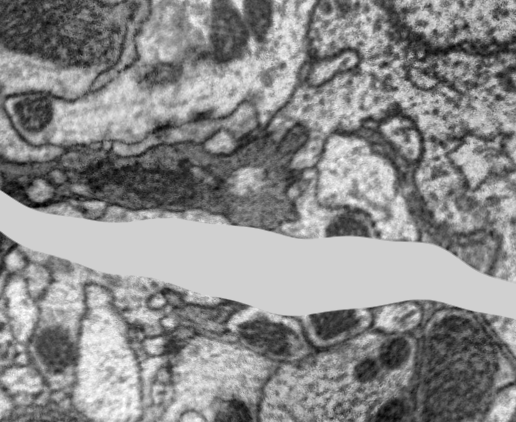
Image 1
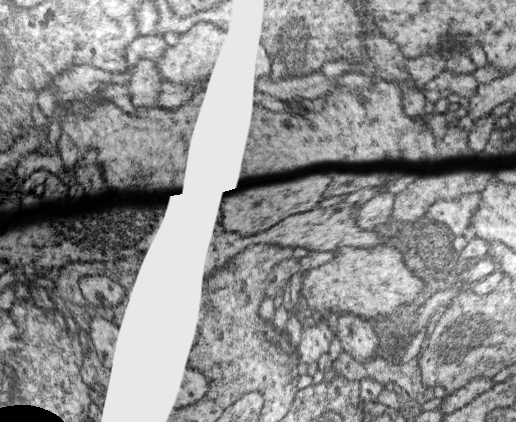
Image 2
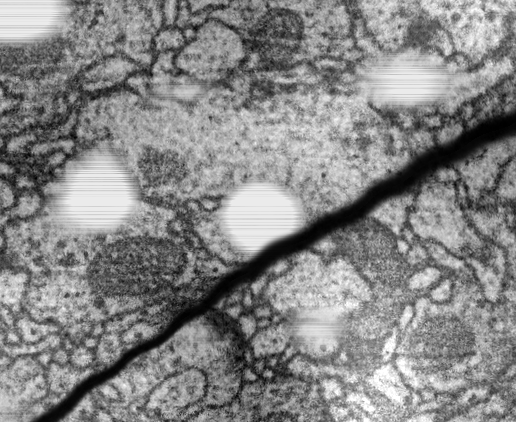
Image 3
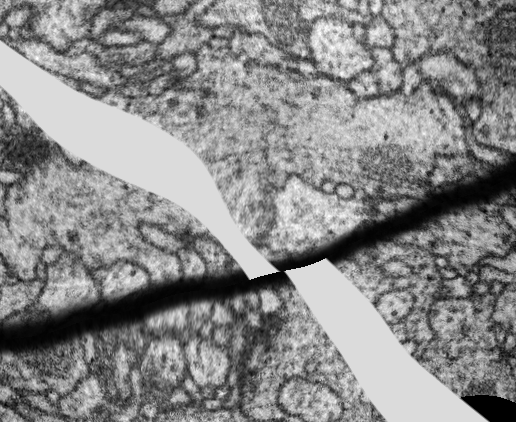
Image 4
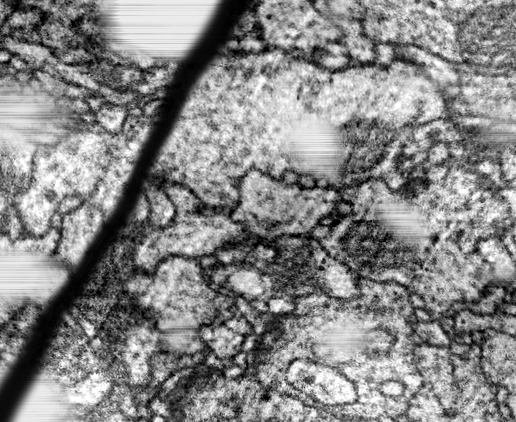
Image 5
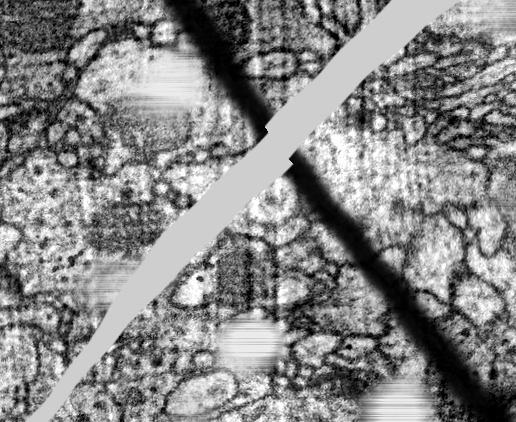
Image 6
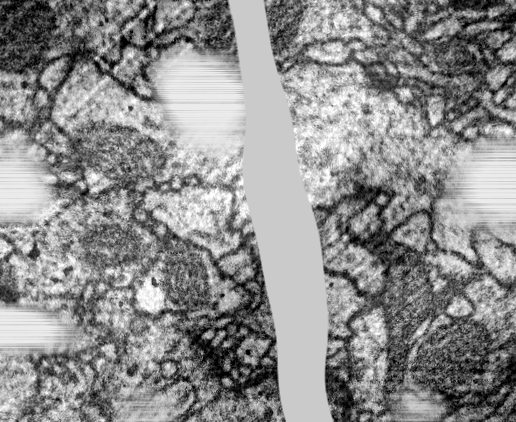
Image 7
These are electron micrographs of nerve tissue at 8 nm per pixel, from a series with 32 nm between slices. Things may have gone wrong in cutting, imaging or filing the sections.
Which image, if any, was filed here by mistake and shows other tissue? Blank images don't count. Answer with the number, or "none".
1

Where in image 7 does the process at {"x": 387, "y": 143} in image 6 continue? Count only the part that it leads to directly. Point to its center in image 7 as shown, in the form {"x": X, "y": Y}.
{"x": 325, "y": 128}

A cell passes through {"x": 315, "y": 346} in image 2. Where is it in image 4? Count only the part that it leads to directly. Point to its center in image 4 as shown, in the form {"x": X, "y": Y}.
{"x": 205, "y": 368}

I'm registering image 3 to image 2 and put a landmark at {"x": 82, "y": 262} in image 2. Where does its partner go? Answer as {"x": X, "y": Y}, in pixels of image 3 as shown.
{"x": 124, "y": 314}

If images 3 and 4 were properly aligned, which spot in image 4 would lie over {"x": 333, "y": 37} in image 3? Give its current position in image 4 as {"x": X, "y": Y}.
{"x": 233, "y": 1}

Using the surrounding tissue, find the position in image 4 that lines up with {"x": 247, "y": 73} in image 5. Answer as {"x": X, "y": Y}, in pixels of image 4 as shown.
{"x": 299, "y": 92}

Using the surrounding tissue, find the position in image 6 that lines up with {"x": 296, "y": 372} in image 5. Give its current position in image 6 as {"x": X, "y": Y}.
{"x": 227, "y": 383}

